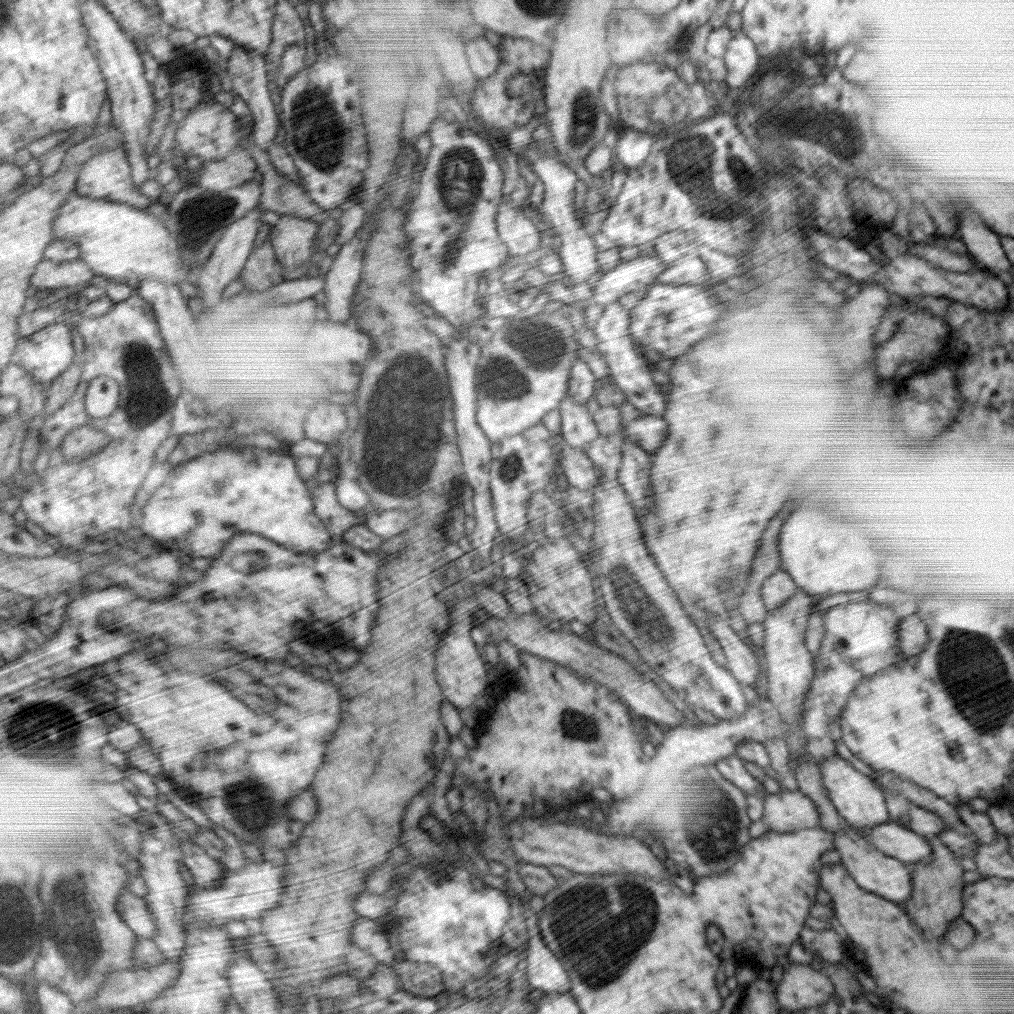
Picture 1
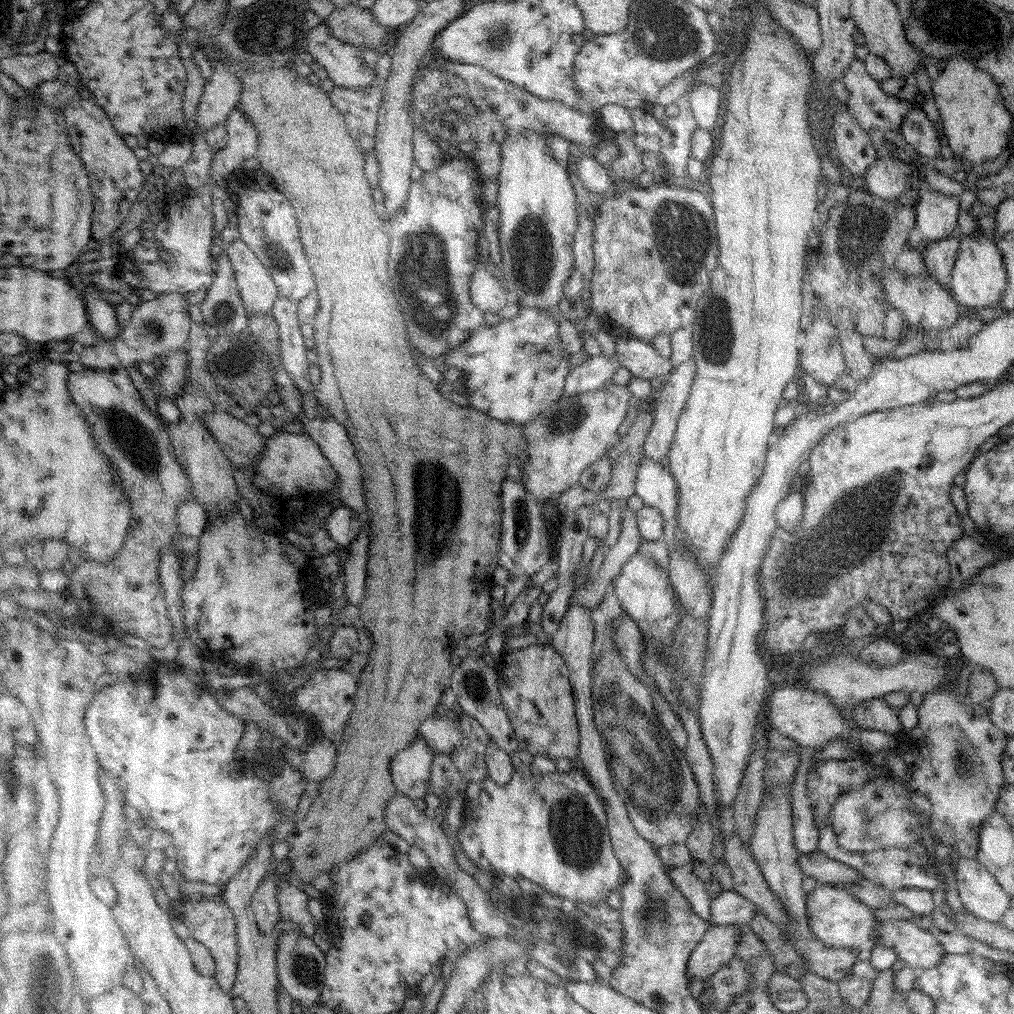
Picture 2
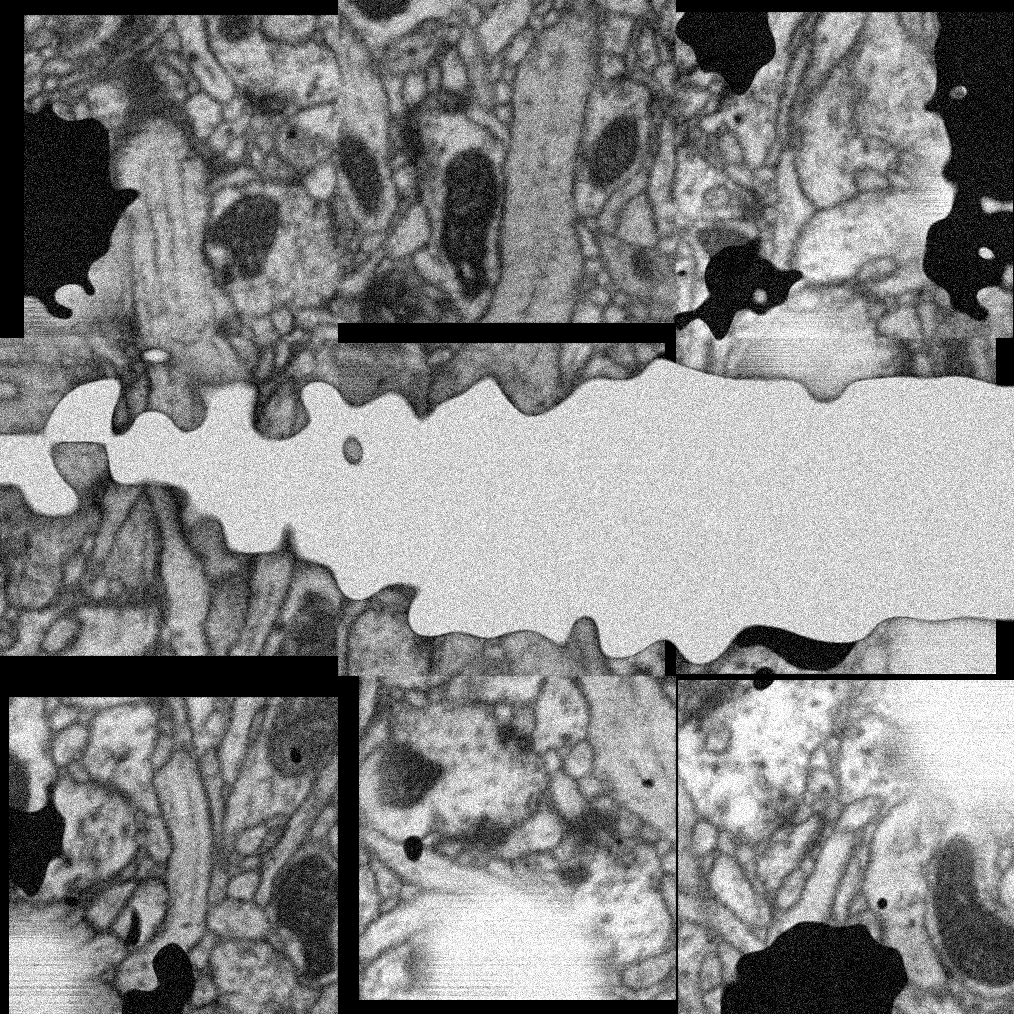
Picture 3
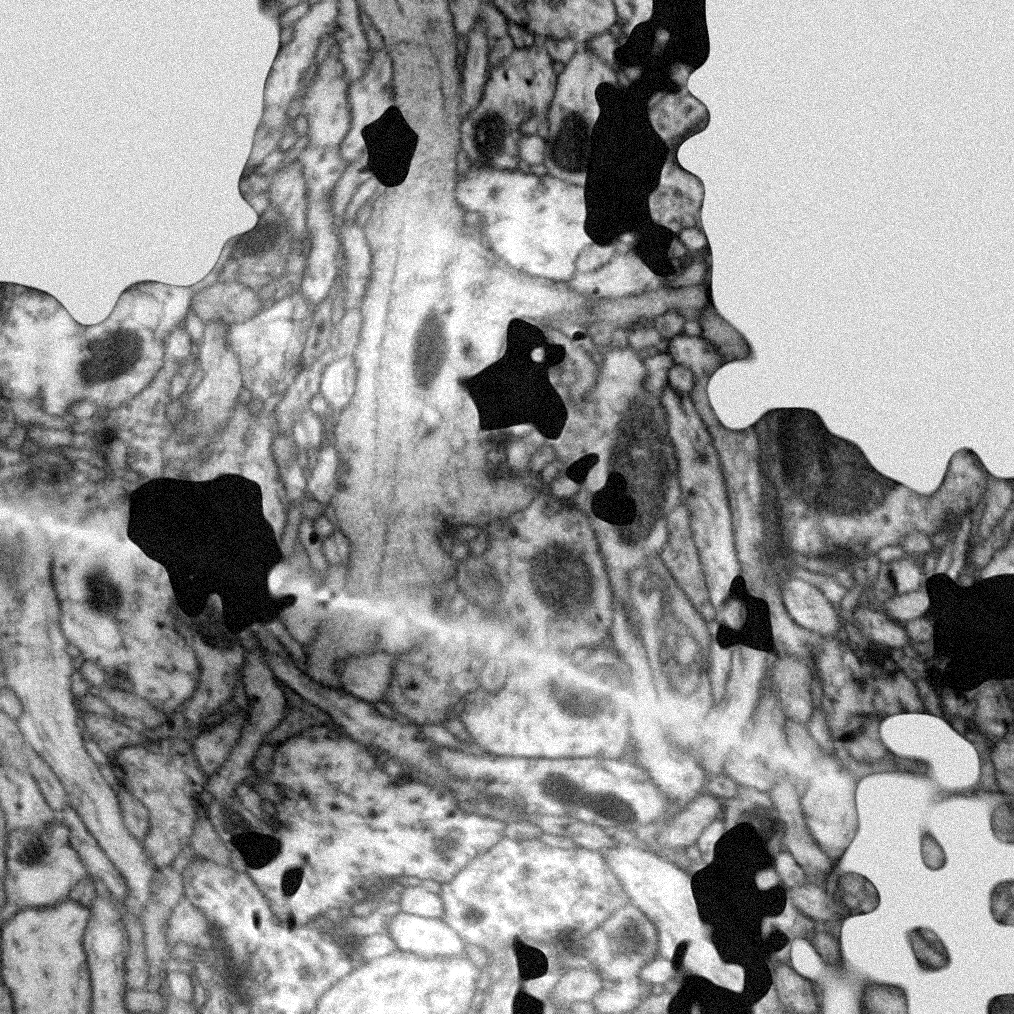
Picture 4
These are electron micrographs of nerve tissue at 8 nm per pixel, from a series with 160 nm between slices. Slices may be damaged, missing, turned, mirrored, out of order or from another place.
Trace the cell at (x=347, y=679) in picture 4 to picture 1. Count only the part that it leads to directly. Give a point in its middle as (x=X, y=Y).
(x=461, y=669)

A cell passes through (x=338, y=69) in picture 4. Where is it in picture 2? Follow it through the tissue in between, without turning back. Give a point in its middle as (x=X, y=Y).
(x=256, y=290)

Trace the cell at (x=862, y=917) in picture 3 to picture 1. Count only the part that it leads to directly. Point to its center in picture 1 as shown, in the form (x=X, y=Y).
(x=135, y=914)

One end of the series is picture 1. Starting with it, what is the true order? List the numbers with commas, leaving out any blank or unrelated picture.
1, 3, 2, 4

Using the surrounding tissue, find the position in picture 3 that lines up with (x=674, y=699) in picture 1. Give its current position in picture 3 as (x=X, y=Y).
(x=304, y=798)

